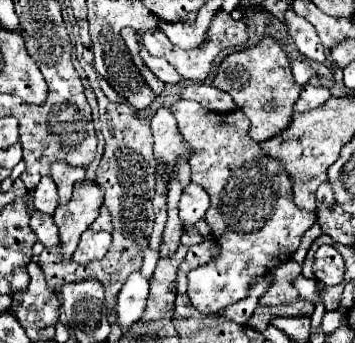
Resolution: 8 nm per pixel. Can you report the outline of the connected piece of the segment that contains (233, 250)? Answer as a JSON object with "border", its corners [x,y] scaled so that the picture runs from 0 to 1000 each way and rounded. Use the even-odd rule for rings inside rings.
{"border":[[[499,292],[476,321],[499,344],[510,397],[544,431],[544,455],[532,455],[538,531],[572,542],[594,571],[577,647],[617,717],[606,758],[527,799],[527,857],[561,910],[606,915],[685,875],[707,845],[713,810],[746,805],[808,764],[837,729],[854,676],[882,659],[893,636],[887,618],[842,612],[825,595],[808,501],[701,402],[701,350],[679,321],[606,332],[544,292]]]}

